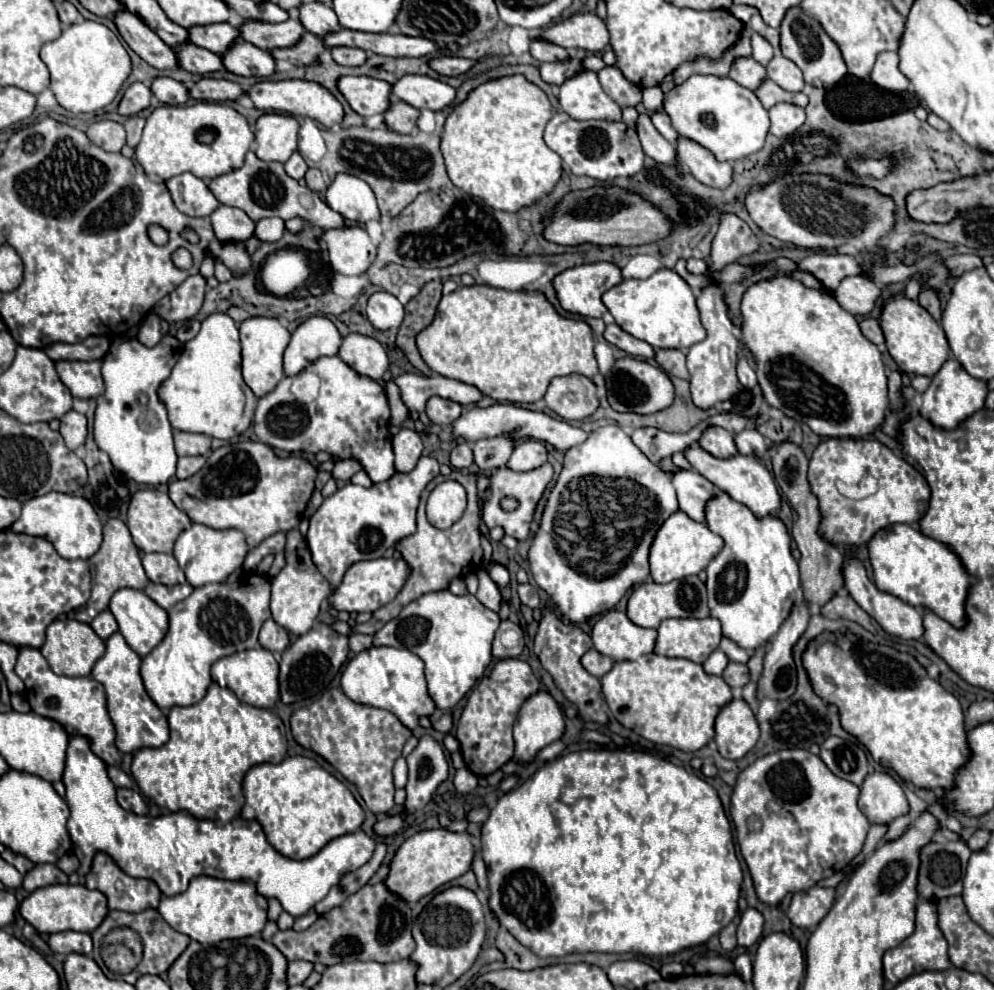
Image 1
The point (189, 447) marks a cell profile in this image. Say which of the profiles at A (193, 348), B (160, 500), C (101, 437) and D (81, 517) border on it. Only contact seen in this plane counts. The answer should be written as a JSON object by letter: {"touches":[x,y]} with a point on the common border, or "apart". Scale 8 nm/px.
{"A":{"touches":[195,433]},"B":"apart","C":{"touches":[174,444]},"D":"apart"}

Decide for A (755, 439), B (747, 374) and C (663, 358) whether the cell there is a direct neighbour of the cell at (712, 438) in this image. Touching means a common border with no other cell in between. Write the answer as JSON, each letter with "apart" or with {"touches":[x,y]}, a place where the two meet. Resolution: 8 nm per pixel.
{"A":{"touches":[735,444]},"B":"apart","C":"apart"}

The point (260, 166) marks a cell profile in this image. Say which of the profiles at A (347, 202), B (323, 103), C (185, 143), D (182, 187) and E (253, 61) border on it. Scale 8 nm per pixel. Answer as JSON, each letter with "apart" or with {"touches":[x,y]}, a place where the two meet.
{"A":{"touches":[334,210]},"B":"apart","C":{"touches":[233,170]},"D":{"touches":[212,193]},"E":"apart"}

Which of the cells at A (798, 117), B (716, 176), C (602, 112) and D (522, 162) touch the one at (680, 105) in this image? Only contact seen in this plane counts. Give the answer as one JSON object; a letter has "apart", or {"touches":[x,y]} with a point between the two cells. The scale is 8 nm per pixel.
{"A":{"touches":[769,121]},"B":{"touches":[706,148]},"C":"apart","D":"apart"}

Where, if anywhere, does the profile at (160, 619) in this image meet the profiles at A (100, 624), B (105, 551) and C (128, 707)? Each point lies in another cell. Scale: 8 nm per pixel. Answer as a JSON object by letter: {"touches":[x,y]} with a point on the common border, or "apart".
{"A":{"touches":[114,618]},"B":{"touches":[120,589]},"C":{"touches":[129,645]}}

